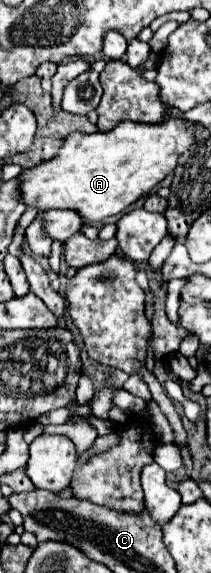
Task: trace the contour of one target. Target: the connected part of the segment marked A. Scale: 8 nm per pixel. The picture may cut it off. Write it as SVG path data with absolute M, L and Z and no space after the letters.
M168 118L162 124L138 124L138 122L120 122L110 132L94 132L94 134L82 134L74 132L64 140L64 146L60 146L58 154L50 160L44 160L28 170L20 172L20 198L28 208L40 210L50 210L50 208L60 208L60 210L74 210L84 218L84 222L100 222L108 216L116 216L128 206L132 206L138 198L146 196L152 188L156 188L168 174L174 172L176 160L180 154L184 154L194 142L194 124L178 120L178 118Z

